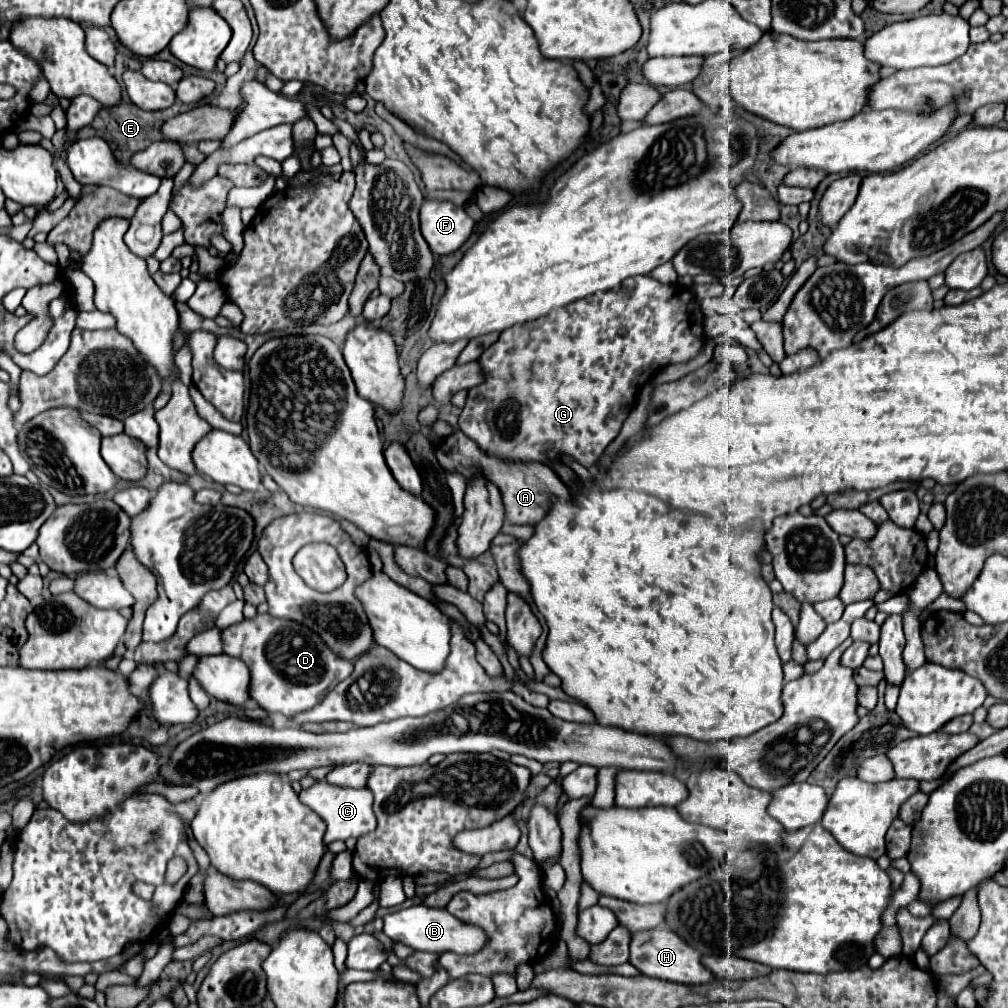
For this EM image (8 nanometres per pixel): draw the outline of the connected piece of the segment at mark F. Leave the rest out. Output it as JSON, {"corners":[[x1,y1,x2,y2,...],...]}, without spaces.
{"corners":[[424,200,420,208,422,236,434,254,456,252,472,234,474,220,448,200]]}

